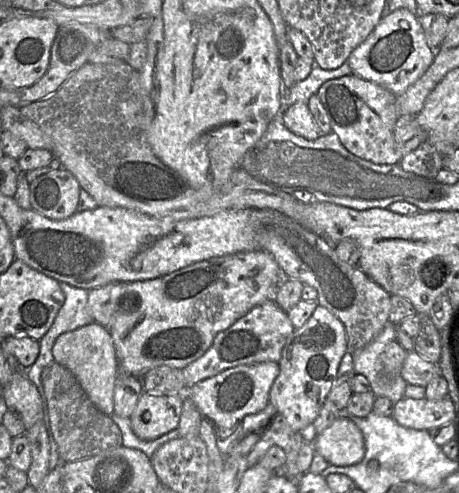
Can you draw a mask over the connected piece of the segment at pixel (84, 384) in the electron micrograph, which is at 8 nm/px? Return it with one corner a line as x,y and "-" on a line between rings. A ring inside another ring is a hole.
96,322
61,334
52,349
54,361
67,368
77,379
89,400
104,414
114,412
114,387
118,361
112,336
107,327

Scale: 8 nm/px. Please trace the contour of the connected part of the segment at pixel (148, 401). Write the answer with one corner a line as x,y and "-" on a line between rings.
144,392
130,416
134,434
146,441
155,440
178,428
184,396

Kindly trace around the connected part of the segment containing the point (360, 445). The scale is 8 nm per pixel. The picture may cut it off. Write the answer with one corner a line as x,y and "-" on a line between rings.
339,416
313,441
315,453
333,466
352,466
362,461
365,441
349,416

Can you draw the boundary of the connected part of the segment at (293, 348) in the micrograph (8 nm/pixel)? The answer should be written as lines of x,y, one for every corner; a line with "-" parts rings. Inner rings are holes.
319,304
308,321
302,327
294,329
287,339
279,361
280,372
272,384
269,402
294,431
301,432
312,425
319,415
347,351
344,324

